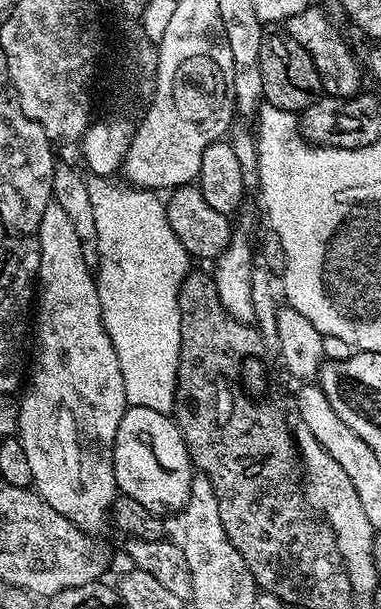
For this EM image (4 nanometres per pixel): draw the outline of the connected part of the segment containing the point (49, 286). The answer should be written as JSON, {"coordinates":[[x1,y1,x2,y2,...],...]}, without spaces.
{"coordinates":[[54,204,47,206,41,216,39,225,39,276,37,279,37,308,43,311,39,319,39,338,43,341,43,355,34,363,35,375,30,375,29,385,26,387,27,395,23,402,18,403,19,407,19,428,17,439,24,448,25,455,28,456,29,467,32,469,32,480,34,489,65,520,69,520,78,530,82,530,88,536,96,536,103,529,108,529,111,517,111,506,117,497,117,487,115,485,115,465,113,464,113,452,115,451,115,437,117,428,121,424,121,416,127,411,127,397,125,396,125,380,121,380,121,364,117,364,117,352,109,340,109,336,103,327,103,309,99,303,99,287,96,275,92,267,85,264,85,256,81,256,81,240,77,240,77,232,73,228,73,223,69,220,69,215,64,209]]}

